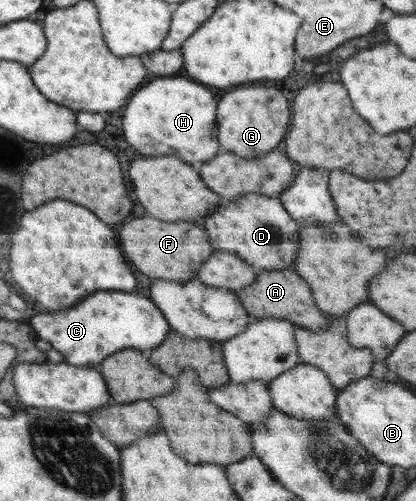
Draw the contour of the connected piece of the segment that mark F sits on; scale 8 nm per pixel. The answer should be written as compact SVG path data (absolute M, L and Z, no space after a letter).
M154 217L129 218L120 229L120 249L130 265L148 277L170 279L186 284L197 277L202 263L214 250L204 227L190 221L158 221Z

